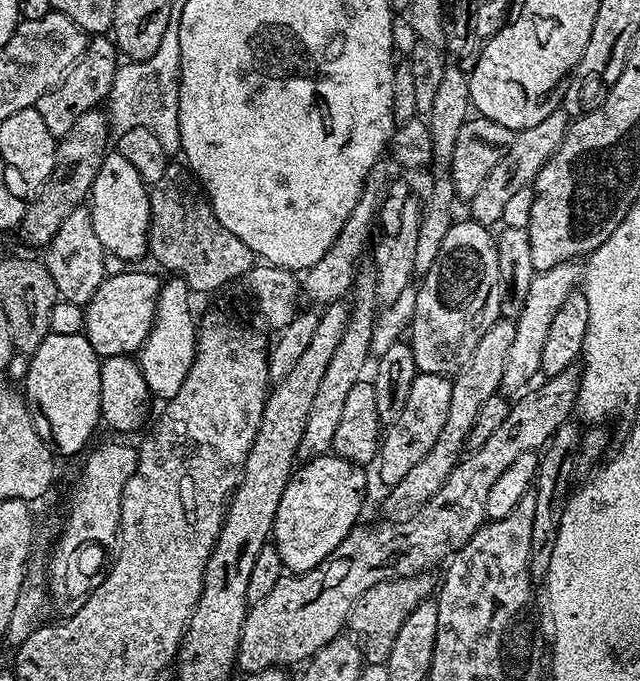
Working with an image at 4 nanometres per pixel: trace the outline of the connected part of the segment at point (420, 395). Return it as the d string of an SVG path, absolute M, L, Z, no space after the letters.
M420 372L414 378L414 386L410 386L410 395L406 397L406 410L398 414L398 418L383 433L380 442L380 480L385 486L402 482L406 473L414 470L426 454L430 454L430 446L438 442L438 434L442 434L442 426L446 426L446 413L450 407L452 380L447 375L439 376L429 372Z

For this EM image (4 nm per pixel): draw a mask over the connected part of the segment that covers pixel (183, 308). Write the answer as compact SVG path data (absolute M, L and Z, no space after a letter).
M180 277L166 280L160 287L155 306L155 320L150 334L138 353L138 363L151 395L169 400L181 389L196 353L198 326L192 314L188 284Z

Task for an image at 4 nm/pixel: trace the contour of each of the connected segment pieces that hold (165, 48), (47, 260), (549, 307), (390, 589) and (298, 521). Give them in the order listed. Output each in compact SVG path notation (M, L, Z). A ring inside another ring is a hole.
M174 18L162 34L158 50L145 60L124 62L117 67L112 88L108 92L106 111L108 123L113 133L134 130L134 126L155 128L160 133L160 141L166 146L176 146L180 142L178 126L178 94L180 93L180 47L178 46L179 19Z
M81 206L70 210L62 221L62 226L50 238L50 242L43 249L42 262L50 270L50 278L54 278L57 297L68 304L83 306L94 298L94 290L104 280L106 269L104 269L104 258L106 251L98 237L94 234L94 225L91 222L91 210L88 206Z
M576 262L559 264L550 270L536 273L534 282L530 282L530 290L526 290L522 298L521 304L524 305L520 308L520 316L515 317L514 342L510 346L509 356L506 357L506 370L502 373L502 388L505 393L519 393L536 380L535 376L541 375L542 346L546 346L546 334L550 334L550 322L554 322L554 314L558 314L562 302L566 302L566 298L581 280L582 268Z
M427 571L419 572L416 576L387 580L381 584L370 586L370 590L366 590L366 594L362 594L362 598L358 598L358 602L348 616L347 627L353 628L351 631L369 665L387 665L390 649L394 647L394 638L398 638L398 630L402 630L402 622L406 622L406 618L410 618L410 610L414 610L414 606L418 606L423 600L429 599L433 595L438 580L432 575L431 571Z
M335 454L305 459L293 471L286 490L282 490L271 535L289 573L299 574L318 567L357 527L356 519L368 492L368 476L364 472L367 471L361 465Z

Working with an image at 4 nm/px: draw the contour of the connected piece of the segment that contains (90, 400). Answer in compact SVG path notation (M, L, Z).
M49 331L42 346L31 353L29 360L32 361L24 376L22 392L44 439L63 457L83 453L89 447L88 439L95 434L96 427L101 427L99 372L102 360L79 331L56 331Z

